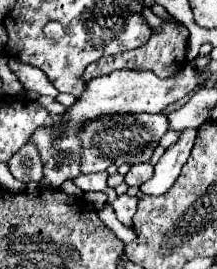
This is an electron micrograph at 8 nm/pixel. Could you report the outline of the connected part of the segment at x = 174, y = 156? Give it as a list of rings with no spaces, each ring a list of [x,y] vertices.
[[[183,129],[179,141],[175,145],[167,147],[165,155],[155,165],[155,175],[139,187],[141,193],[161,195],[161,193],[169,191],[169,187],[179,177],[181,167],[185,165],[189,153],[191,153],[191,147],[195,143],[195,135],[197,135],[197,129]]]

